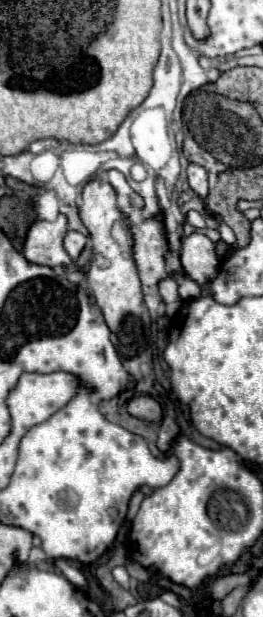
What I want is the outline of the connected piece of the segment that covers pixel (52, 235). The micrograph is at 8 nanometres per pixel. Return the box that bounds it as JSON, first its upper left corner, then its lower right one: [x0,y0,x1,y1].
[24,216,72,266]

